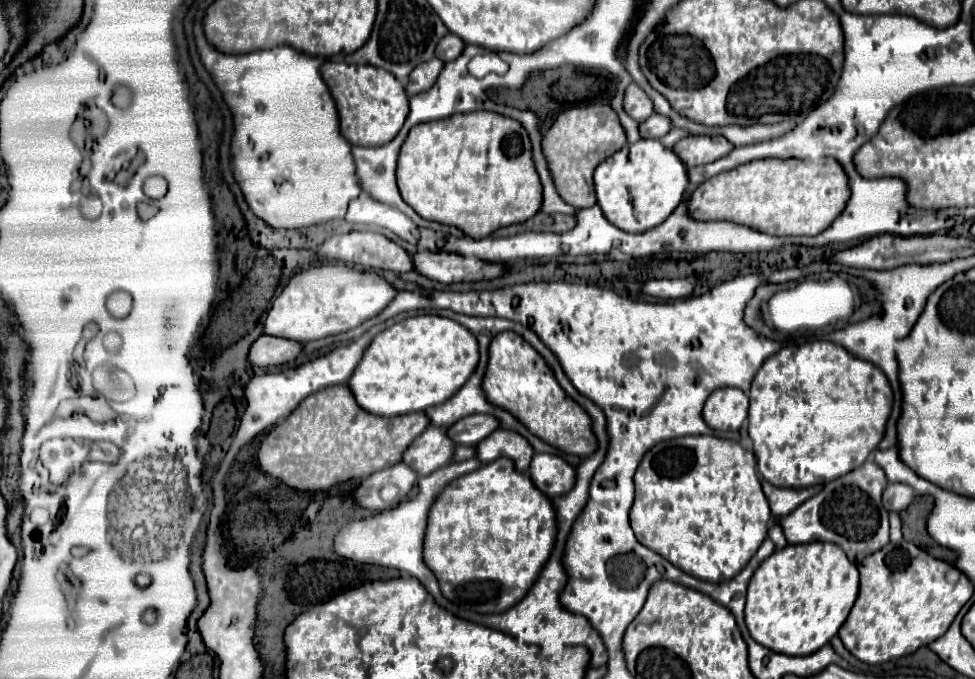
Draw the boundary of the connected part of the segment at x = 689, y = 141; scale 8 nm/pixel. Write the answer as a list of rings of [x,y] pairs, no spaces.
[[[686,136],[674,144],[676,156],[688,166],[702,166],[726,156],[734,146],[724,136]]]

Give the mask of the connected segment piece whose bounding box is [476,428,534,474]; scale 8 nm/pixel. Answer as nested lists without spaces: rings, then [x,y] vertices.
[[[494,430],[494,434],[486,436],[478,446],[476,446],[476,458],[482,464],[488,464],[500,456],[508,456],[518,472],[528,472],[530,460],[534,456],[532,446],[520,436],[512,434],[512,430]]]

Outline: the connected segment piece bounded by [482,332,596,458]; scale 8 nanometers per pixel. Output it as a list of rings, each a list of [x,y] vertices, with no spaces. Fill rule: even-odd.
[[[500,332],[496,338],[492,338],[482,388],[490,404],[516,416],[534,436],[558,448],[560,452],[584,458],[596,450],[596,438],[592,434],[590,418],[586,412],[580,410],[580,406],[576,406],[576,402],[564,394],[552,370],[548,370],[548,364],[518,334]]]

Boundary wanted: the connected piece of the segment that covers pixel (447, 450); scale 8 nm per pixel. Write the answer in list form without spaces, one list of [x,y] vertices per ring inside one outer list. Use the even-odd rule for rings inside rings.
[[[428,426],[404,452],[402,462],[408,464],[418,476],[446,466],[454,454],[454,444],[446,438],[444,428]]]

